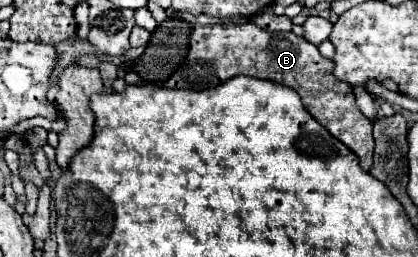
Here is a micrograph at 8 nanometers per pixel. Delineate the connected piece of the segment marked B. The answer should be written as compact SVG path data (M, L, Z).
M254 22L196 26L190 34L190 50L178 70L162 84L166 88L206 90L234 76L254 76L294 88L306 110L358 158L364 170L372 166L372 122L358 110L352 86L334 78L334 62L324 58L318 48L292 32L266 32Z

